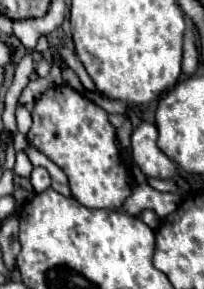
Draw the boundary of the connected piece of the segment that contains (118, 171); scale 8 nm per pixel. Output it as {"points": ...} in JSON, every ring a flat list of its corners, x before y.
{"points":[[62,84,62,86,54,86,46,90,36,100,32,110,32,120,34,122,28,132,30,146,38,148,42,154,46,154,54,164,58,164,64,170,64,174,70,180,72,196,86,208,118,210,132,192,132,178,128,174,126,160,120,156,120,150,116,144,116,128,108,122,108,112,98,108,94,102,84,98,80,92,76,92,68,84]]}

